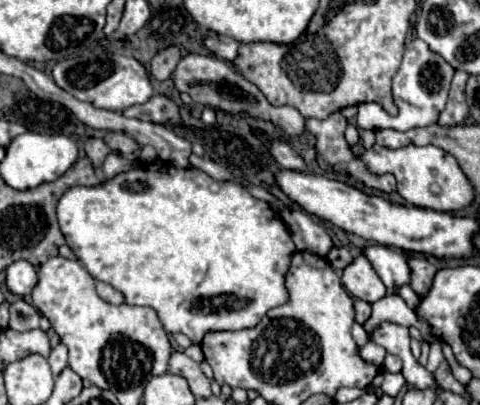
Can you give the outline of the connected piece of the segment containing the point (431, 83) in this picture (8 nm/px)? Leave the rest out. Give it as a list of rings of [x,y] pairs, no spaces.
[[[415,38],[413,42],[409,42],[405,46],[405,56],[401,62],[401,68],[397,70],[397,74],[393,76],[393,98],[395,104],[399,108],[397,116],[389,116],[381,104],[369,102],[369,104],[359,104],[359,112],[357,112],[357,126],[361,130],[411,130],[411,128],[423,128],[423,126],[431,126],[437,122],[441,110],[445,108],[447,102],[447,92],[451,86],[451,78],[453,78],[453,68],[435,52],[431,52],[427,48],[427,44],[423,44],[423,40]]]

